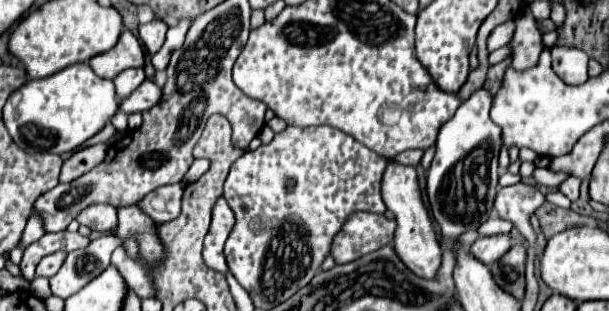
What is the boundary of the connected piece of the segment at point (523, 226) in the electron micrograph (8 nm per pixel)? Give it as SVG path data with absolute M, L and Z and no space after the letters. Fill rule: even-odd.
M517 183L511 187L503 187L497 193L495 199L495 211L501 219L511 221L523 237L529 241L529 245L535 243L535 231L529 225L529 215L535 213L535 209L545 201L545 195L539 187Z

